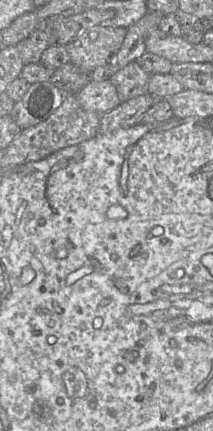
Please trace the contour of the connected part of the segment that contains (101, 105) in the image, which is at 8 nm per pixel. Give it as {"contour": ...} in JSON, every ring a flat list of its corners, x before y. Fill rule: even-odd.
{"contour":[[110,80,90,81,76,96,85,110,99,115,107,113,121,103,116,87]]}

